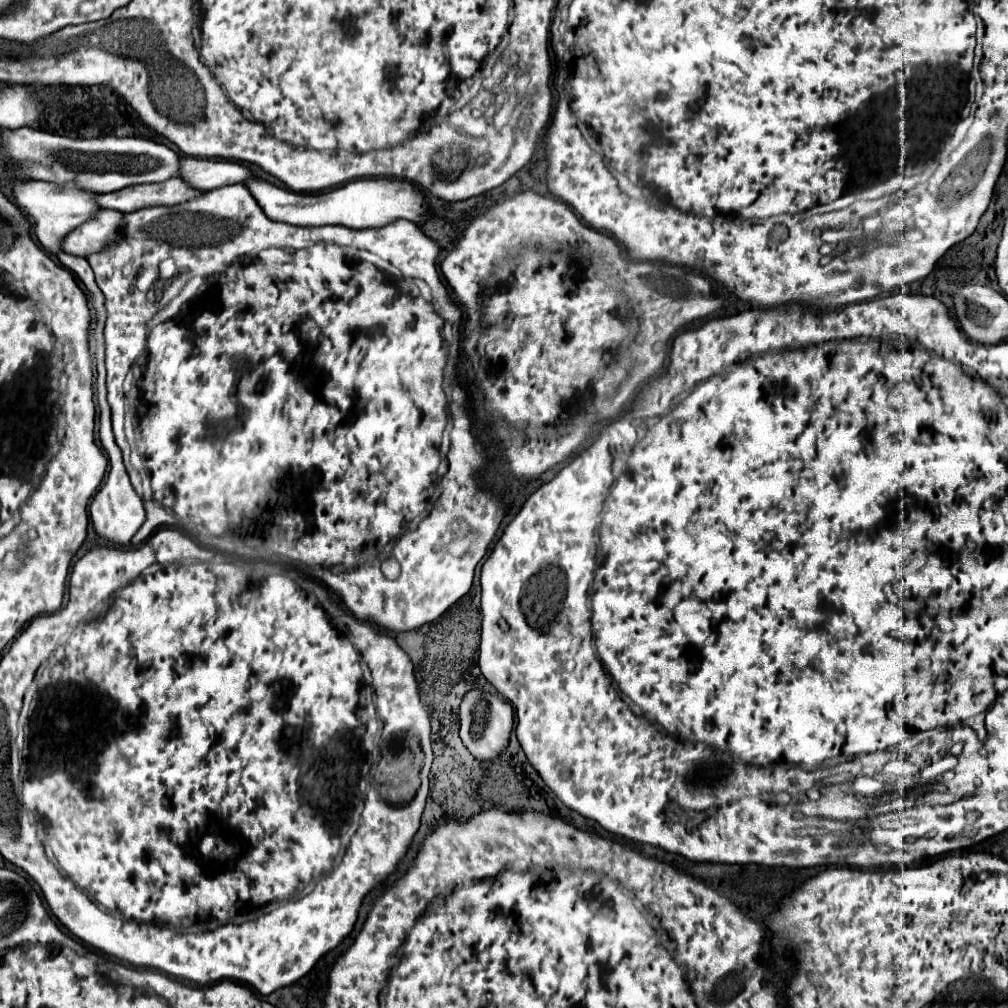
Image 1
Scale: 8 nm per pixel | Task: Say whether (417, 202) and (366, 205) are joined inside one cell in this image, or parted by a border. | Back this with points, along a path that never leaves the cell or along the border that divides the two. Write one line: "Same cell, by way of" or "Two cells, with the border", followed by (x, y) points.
Same cell, by way of (391, 204)

